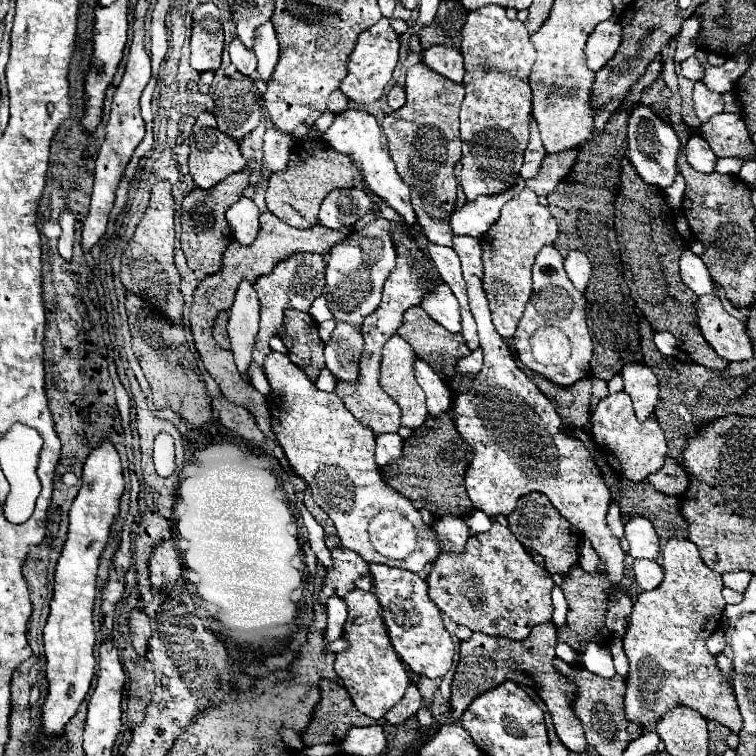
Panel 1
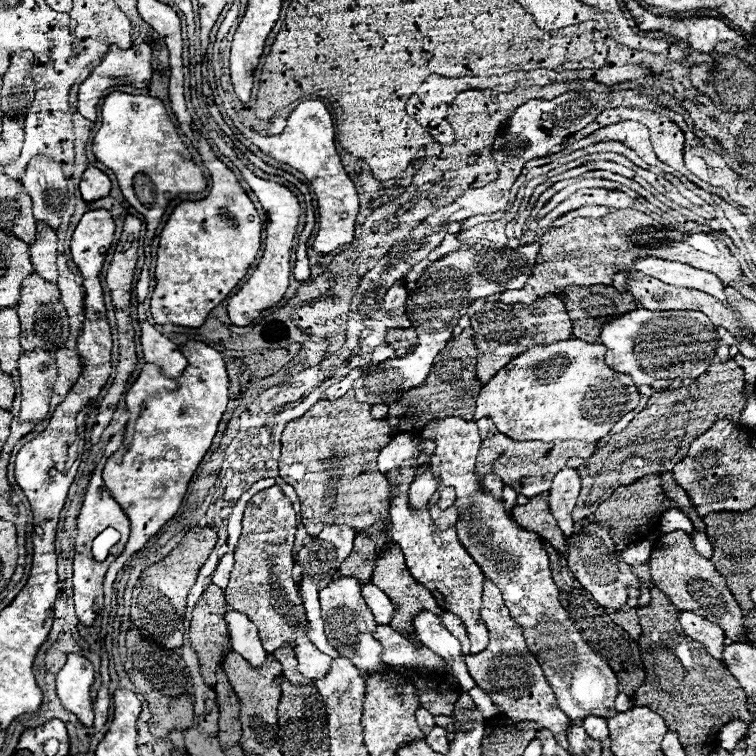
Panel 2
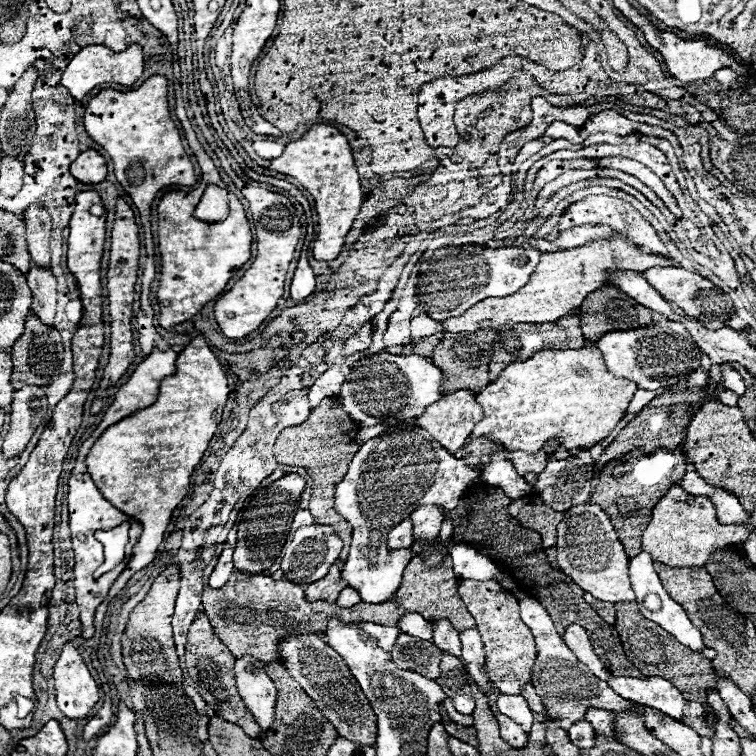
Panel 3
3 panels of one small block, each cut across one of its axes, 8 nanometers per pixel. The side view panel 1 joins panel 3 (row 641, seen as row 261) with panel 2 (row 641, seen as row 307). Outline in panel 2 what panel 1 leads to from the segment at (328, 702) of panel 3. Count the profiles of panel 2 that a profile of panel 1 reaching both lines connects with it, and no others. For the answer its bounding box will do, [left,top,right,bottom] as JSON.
[224,486,332,680]

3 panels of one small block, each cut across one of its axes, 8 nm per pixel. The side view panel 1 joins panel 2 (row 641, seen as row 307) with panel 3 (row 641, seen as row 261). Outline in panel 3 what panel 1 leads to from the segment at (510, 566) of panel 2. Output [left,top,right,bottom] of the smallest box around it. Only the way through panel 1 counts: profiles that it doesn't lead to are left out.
[519,595,632,724]

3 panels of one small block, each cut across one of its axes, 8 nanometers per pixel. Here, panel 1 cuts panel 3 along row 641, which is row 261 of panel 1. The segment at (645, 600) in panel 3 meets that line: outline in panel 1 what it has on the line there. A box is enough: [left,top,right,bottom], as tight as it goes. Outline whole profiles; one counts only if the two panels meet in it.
[680,246,714,296]

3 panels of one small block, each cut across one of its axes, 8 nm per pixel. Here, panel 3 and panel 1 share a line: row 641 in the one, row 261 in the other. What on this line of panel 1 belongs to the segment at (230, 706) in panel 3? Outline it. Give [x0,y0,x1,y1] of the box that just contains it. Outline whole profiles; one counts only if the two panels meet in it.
[182,166,252,276]

